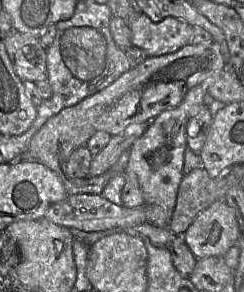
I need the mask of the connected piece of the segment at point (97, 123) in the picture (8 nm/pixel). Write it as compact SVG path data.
M217 42L203 44L188 44L178 51L161 56L148 56L141 64L131 67L123 73L112 84L103 90L83 99L76 105L64 108L54 115L40 128L32 137L27 150L19 160L34 160L42 163L54 171L61 179L68 195L78 193L102 194L109 179L113 176L111 171L95 177L74 178L67 173L67 161L74 150L81 146L86 146L88 140L97 132L105 131L111 136L121 134L129 125L134 123L150 124L160 113L177 107L184 99L189 90L195 86L207 86L212 84L226 67L226 63L221 54L220 46Z

